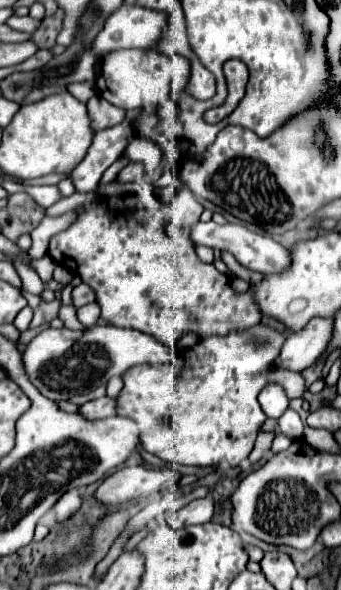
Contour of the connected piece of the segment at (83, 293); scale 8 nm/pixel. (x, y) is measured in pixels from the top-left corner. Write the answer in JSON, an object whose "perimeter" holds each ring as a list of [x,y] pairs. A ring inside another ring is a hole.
{"perimeter":[[[81,285],[81,287],[75,287],[73,289],[73,305],[75,307],[81,307],[81,305],[87,305],[87,303],[93,303],[95,301],[95,293],[89,289],[89,285]]]}

